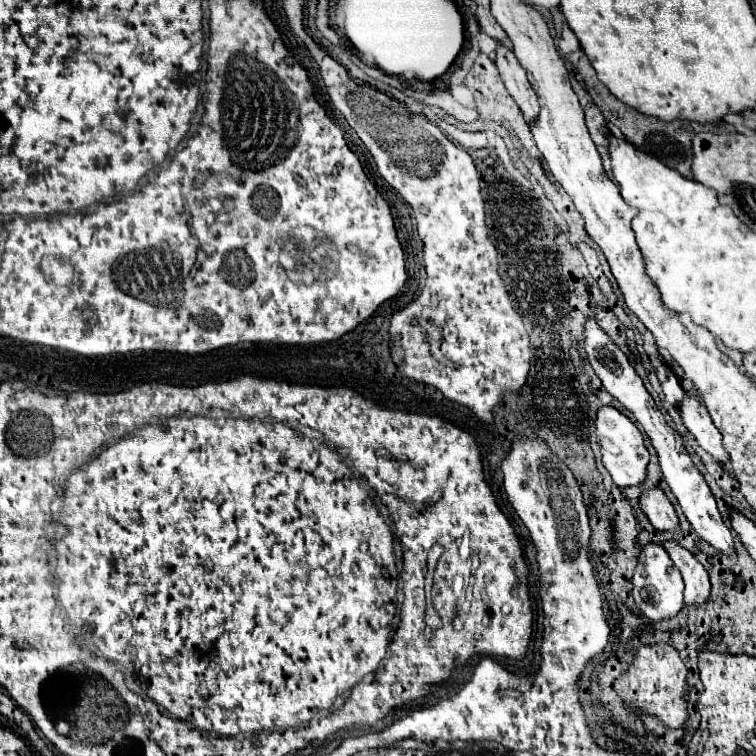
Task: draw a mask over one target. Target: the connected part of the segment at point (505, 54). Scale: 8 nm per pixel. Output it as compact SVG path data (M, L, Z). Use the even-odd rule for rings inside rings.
M497 46L497 62L495 64L499 68L503 82L505 82L507 92L513 96L513 100L521 108L525 122L533 124L535 118L539 116L537 94L533 92L521 64L515 60L515 54L505 46Z

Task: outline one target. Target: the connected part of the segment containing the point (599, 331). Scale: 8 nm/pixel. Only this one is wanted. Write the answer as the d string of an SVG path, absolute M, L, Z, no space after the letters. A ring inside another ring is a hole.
M587 316L585 320L585 330L583 330L583 336L585 336L585 342L583 342L583 350L585 350L585 358L587 362L591 364L591 368L595 370L595 374L599 376L599 380L603 382L605 390L615 396L633 416L635 420L643 426L643 430L647 432L653 448L657 450L657 456L659 456L659 466L661 466L661 472L671 488L671 492L677 496L677 502L683 510L683 514L687 516L687 520L691 522L693 530L703 538L707 540L713 548L717 548L719 552L731 556L731 560L735 560L735 546L733 546L733 538L731 538L731 530L725 526L719 510L717 510L717 504L715 504L715 498L705 482L705 478L701 476L701 472L695 468L695 464L691 462L691 456L689 452L685 450L685 444L683 444L683 438L665 422L665 416L661 414L661 410L657 408L655 400L651 398L651 394L645 390L643 386L643 380L637 376L637 372L633 370L633 366L629 364L629 358L627 354L621 352L621 348L605 334L605 330L597 324L595 316Z

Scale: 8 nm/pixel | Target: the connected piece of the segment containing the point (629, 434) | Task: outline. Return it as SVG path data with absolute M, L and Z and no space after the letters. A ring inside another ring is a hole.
M601 406L597 410L597 418L595 418L595 434L597 434L599 446L601 446L603 466L611 474L613 482L621 488L643 484L647 462L649 462L649 452L643 444L643 436L637 430L637 426L625 414L621 414L617 408Z

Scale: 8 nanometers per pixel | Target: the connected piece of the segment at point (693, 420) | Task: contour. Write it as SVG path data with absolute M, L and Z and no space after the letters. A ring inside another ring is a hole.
M685 392L683 400L679 402L679 414L681 414L683 424L697 438L697 442L699 442L699 446L703 450L707 450L719 464L729 460L727 452L725 452L725 448L721 444L721 434L715 428L711 416L705 410L705 404L699 398L689 396Z

